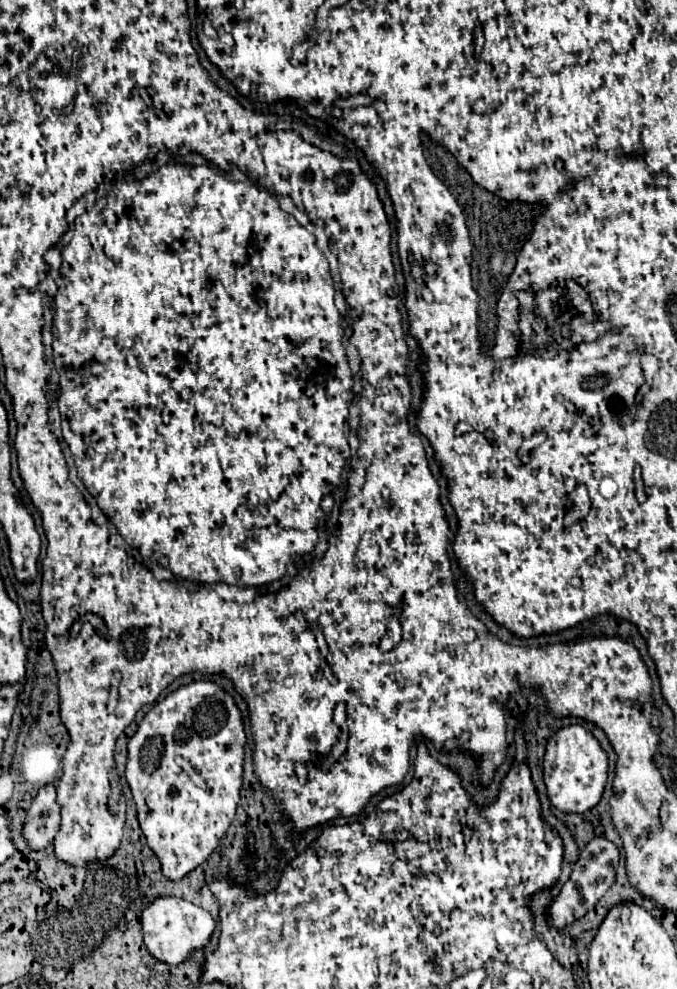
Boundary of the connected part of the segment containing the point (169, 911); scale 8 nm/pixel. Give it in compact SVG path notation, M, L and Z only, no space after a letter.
M159 897L155 899L145 911L143 911L143 941L147 951L167 963L167 965L179 965L193 957L195 951L203 949L213 935L215 921L213 917L203 909L193 905L191 901L179 899L179 897Z

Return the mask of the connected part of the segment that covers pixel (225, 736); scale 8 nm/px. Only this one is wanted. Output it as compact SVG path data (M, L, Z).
M193 681L169 693L143 717L137 733L129 739L125 779L133 793L141 831L147 839L147 845L161 861L161 873L167 879L183 879L215 851L221 837L227 833L239 803L243 779L243 745L245 731L241 713L233 697L211 681Z

